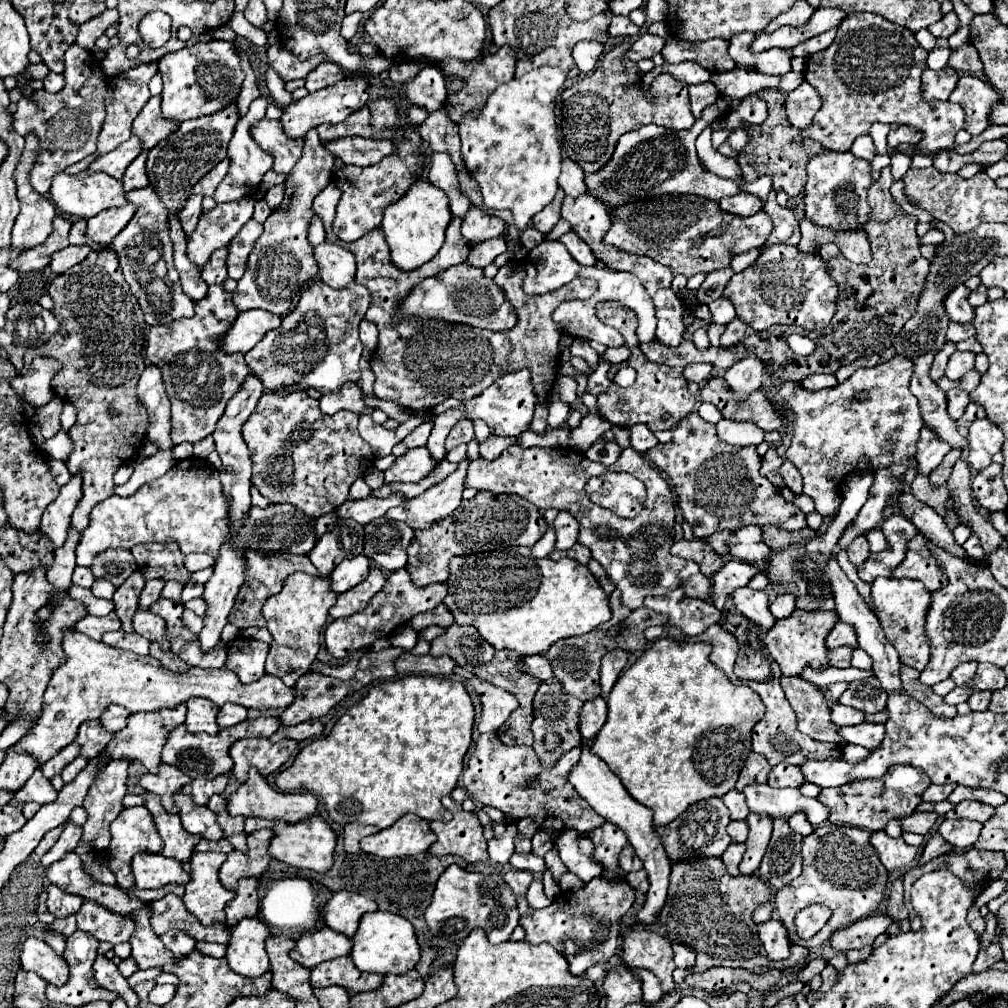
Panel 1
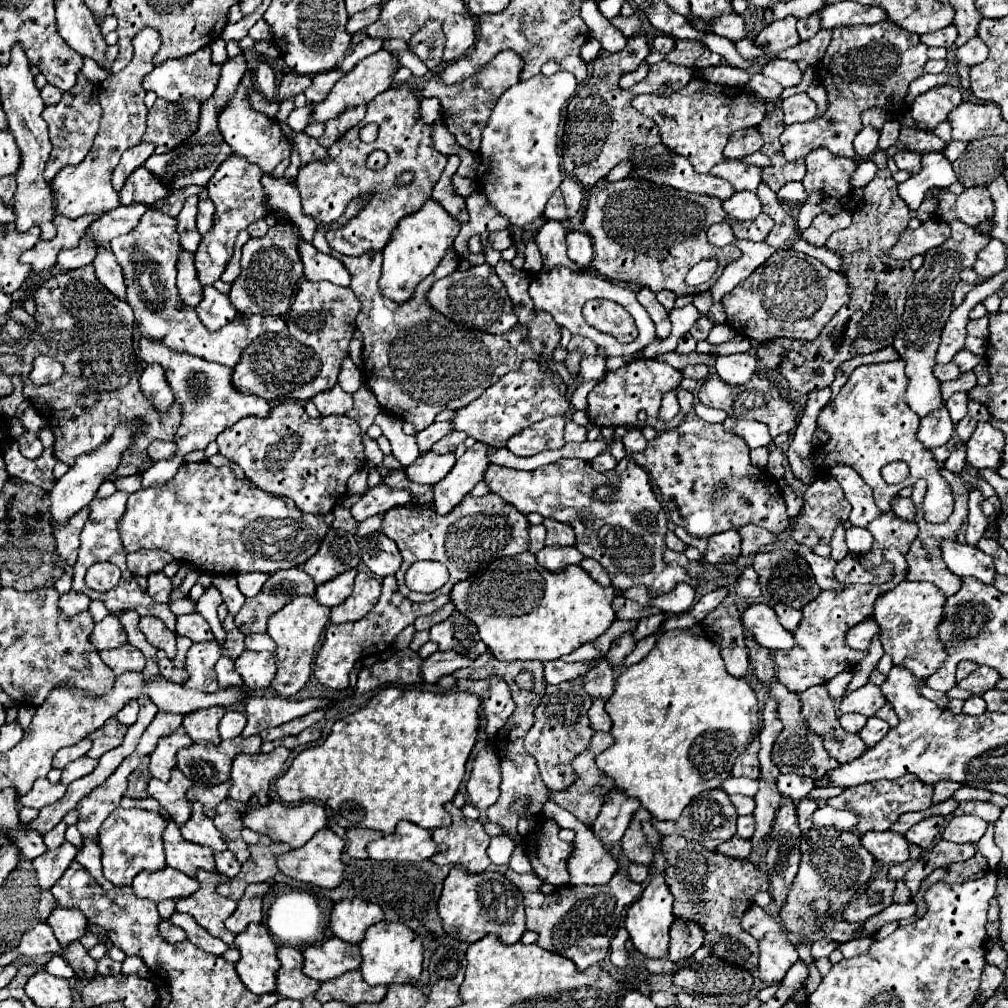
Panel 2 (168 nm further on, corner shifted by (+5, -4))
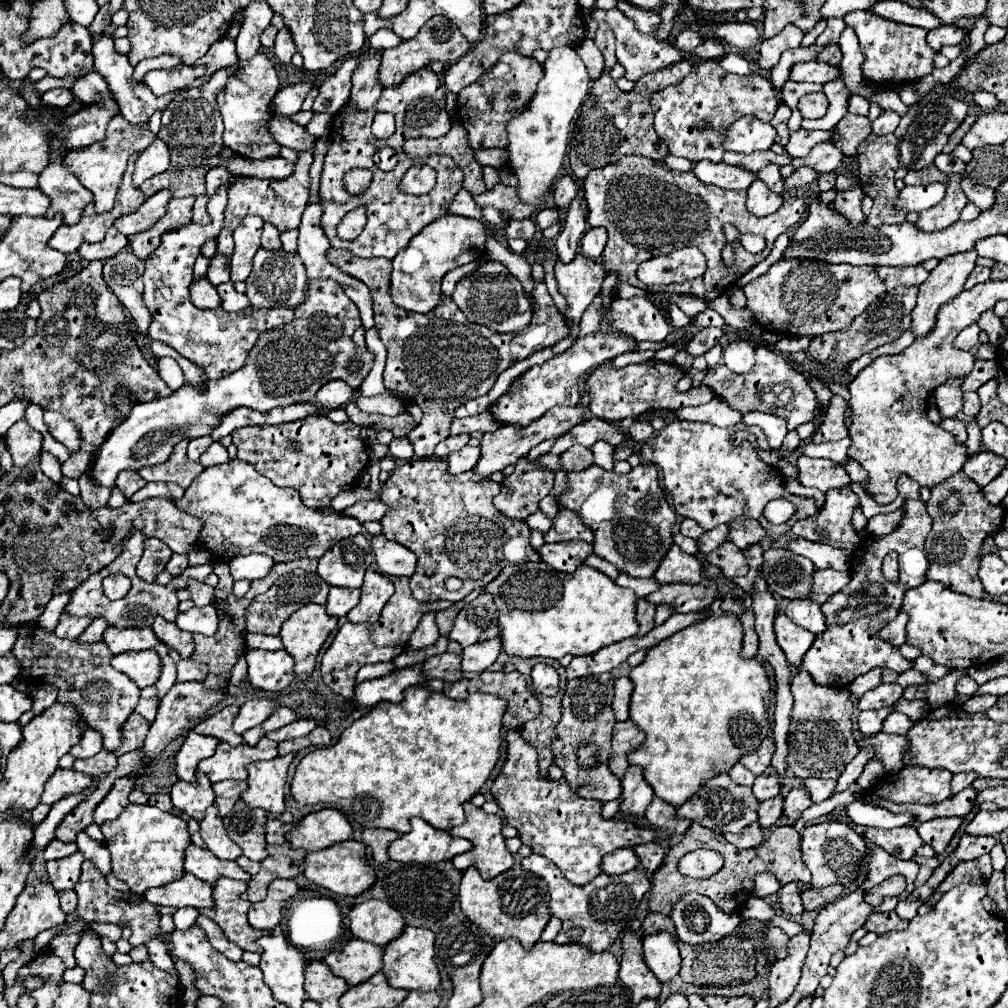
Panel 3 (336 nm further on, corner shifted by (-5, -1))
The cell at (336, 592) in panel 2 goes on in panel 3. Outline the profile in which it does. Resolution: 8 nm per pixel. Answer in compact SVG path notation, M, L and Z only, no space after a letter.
M330 587L328 601L326 601L326 611L330 615L342 617L342 615L348 613L348 609L352 609L354 605L358 605L358 601L360 601L360 589Z

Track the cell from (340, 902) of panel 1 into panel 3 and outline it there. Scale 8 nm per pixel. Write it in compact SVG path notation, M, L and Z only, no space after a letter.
M368 899L354 905L348 919L350 933L356 939L370 941L380 947L396 939L404 929L404 919L400 917L400 913L380 899Z

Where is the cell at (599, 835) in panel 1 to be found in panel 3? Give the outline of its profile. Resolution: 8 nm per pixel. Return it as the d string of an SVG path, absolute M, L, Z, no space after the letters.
M630 767L622 781L622 795L620 795L620 815L628 817L644 817L646 807L652 803L654 791L644 781L640 767Z

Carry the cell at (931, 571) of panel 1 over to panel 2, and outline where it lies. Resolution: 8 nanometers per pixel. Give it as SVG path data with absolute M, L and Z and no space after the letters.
M942 468L942 476L950 482L952 486L952 494L954 494L954 500L956 500L956 508L952 512L952 516L944 522L944 524L930 524L926 522L924 518L920 518L920 512L922 512L922 500L924 500L924 494L926 494L926 480L916 480L914 484L914 492L912 492L912 502L916 504L916 524L920 528L920 534L918 538L912 542L910 546L910 552L906 554L906 562L908 562L908 580L926 580L926 582L932 582L936 584L946 596L952 596L960 590L962 586L962 578L954 576L948 568L946 568L946 562L942 560L942 548L940 544L944 540L956 540L958 532L960 532L960 526L962 522L966 520L968 516L968 492L970 492L970 484L960 476L960 474L954 474L946 468Z

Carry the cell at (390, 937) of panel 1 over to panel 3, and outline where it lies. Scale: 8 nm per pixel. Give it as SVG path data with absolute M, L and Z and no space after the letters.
M404 927L404 933L400 933L398 939L390 941L384 947L382 961L382 971L392 987L406 991L434 991L440 985L438 967L434 963L434 935L424 927Z

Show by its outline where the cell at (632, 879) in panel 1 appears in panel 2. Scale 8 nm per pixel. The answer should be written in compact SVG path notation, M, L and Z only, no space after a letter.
M630 864L628 866L628 876L630 876L630 880L634 880L634 882L640 884L648 876L648 866L644 866L644 864Z

